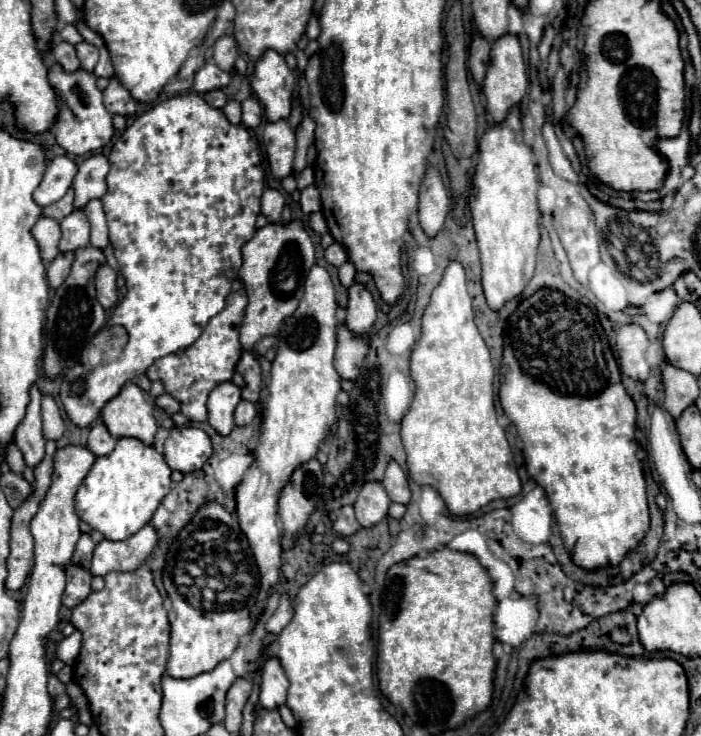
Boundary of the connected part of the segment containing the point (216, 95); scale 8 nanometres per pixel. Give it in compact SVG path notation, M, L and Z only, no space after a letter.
M215 89L215 91L209 91L209 93L205 93L203 95L203 99L209 103L209 105L215 105L215 107L223 107L225 105L225 101L227 101L227 97L225 97L225 93L223 93L223 89Z

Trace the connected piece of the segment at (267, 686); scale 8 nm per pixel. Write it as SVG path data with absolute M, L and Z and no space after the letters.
M269 657L263 665L263 681L261 681L261 695L259 705L265 709L277 709L285 703L289 679L279 663L277 657Z

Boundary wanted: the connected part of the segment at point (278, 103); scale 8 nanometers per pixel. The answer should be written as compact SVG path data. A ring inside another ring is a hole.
M267 49L257 59L251 87L255 91L255 97L265 107L267 121L279 121L279 117L289 117L295 75L277 51Z

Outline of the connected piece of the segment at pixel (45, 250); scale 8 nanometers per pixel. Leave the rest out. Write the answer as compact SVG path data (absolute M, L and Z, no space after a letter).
M41 217L37 221L37 225L33 227L33 237L39 243L43 261L53 261L59 253L59 239L61 239L59 223L49 217Z

